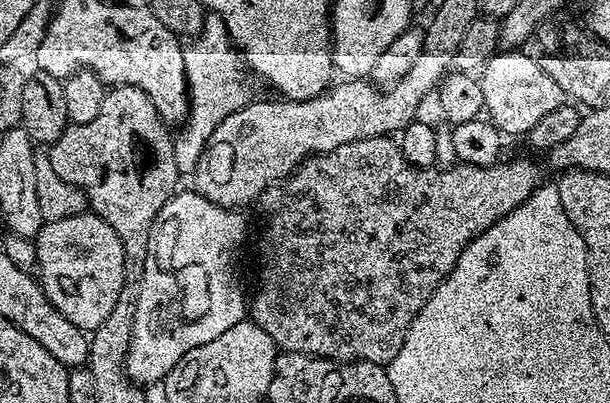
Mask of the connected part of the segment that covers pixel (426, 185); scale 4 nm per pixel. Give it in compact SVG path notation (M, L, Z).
M389 136L363 138L355 142L347 142L335 151L324 156L311 156L301 163L289 177L280 184L268 188L259 198L261 204L261 265L257 268L257 280L261 285L254 290L247 304L247 312L254 324L259 325L277 345L281 352L298 352L304 356L320 356L323 360L352 362L362 360L372 364L388 366L403 350L403 342L407 338L407 330L411 322L427 306L431 294L451 274L455 262L459 262L459 254L476 236L486 232L495 222L511 214L527 199L536 188L543 183L541 172L533 160L509 160L490 164L488 168L474 164L454 163L454 168L440 172L440 167L417 168L407 162L401 153L401 145Z

